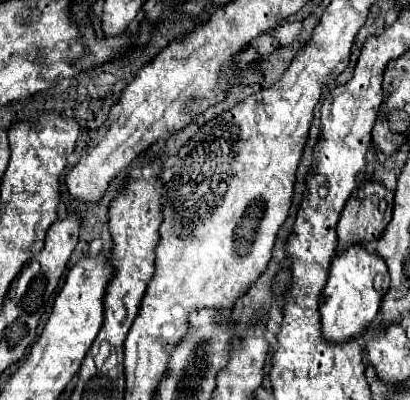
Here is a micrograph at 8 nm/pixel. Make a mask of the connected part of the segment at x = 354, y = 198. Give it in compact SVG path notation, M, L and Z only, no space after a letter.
M371 180L367 182L365 186L353 190L353 194L349 196L345 208L343 208L343 214L341 214L341 220L337 224L337 234L339 234L339 246L337 246L337 252L345 250L347 246L355 244L355 242L361 242L361 244L367 244L369 240L377 240L381 238L385 226L389 224L391 220L391 212L393 212L393 190L387 190L385 186L381 186L379 182Z

